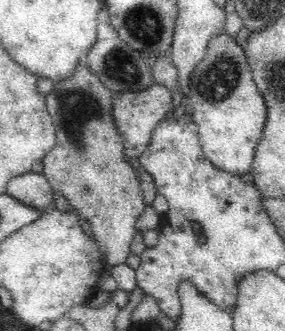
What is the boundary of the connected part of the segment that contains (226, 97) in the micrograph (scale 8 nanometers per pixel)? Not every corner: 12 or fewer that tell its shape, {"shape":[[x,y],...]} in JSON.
{"shape":[[227,33],[195,67],[189,111],[209,163],[251,173],[267,107]]}

